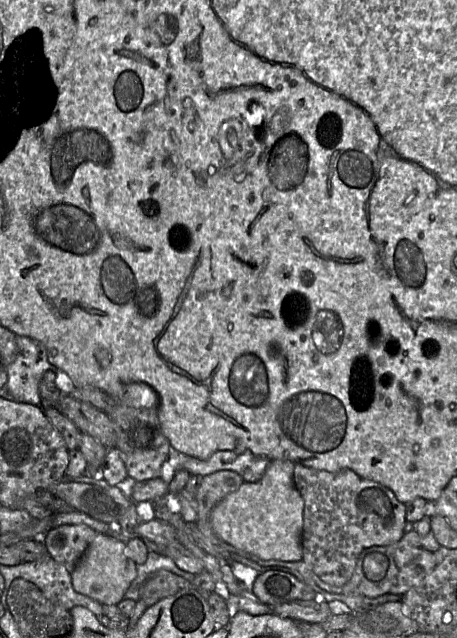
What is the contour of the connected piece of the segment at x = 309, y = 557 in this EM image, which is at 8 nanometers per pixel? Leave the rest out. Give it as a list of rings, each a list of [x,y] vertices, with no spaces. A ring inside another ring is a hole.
[[[295,464],[293,481],[304,500],[302,561],[323,582],[343,586],[351,578],[362,550],[391,545],[402,539],[405,504],[384,485],[362,478],[350,469],[331,473],[301,464]]]

